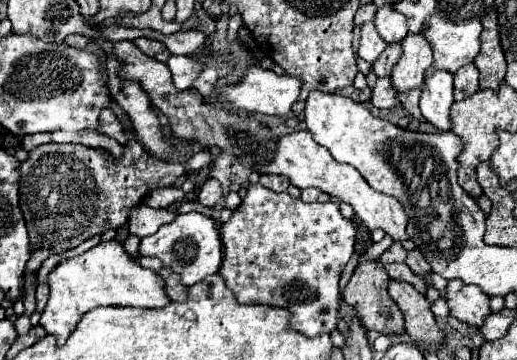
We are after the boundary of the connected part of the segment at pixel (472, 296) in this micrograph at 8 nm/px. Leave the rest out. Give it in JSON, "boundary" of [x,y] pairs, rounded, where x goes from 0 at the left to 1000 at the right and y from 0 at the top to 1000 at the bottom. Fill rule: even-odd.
{"boundary":[[[890,775],[867,781],[859,831],[867,842],[874,881],[901,892],[905,903],[917,903],[917,908],[928,908],[928,886],[936,886],[936,875],[948,869],[944,819],[936,819],[928,797],[901,792]]]}

